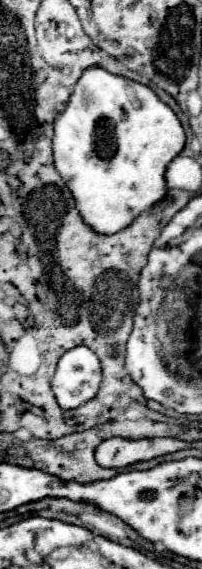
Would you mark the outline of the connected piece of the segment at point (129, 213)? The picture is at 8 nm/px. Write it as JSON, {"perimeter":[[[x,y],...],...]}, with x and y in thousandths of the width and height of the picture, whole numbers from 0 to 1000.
{"perimeter":[[[450,116],[411,127],[332,190],[272,207],[272,295],[351,334],[421,394],[500,411],[569,411],[599,401],[629,401],[698,373],[748,369],[817,348],[817,299],[837,285],[896,271],[906,257],[916,228],[886,207],[738,151],[540,130],[490,116]]]}

